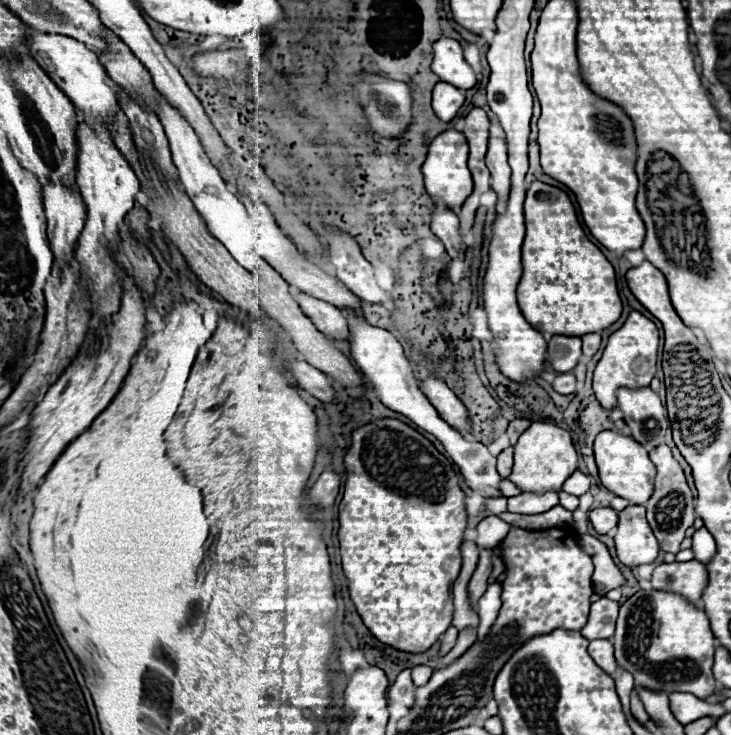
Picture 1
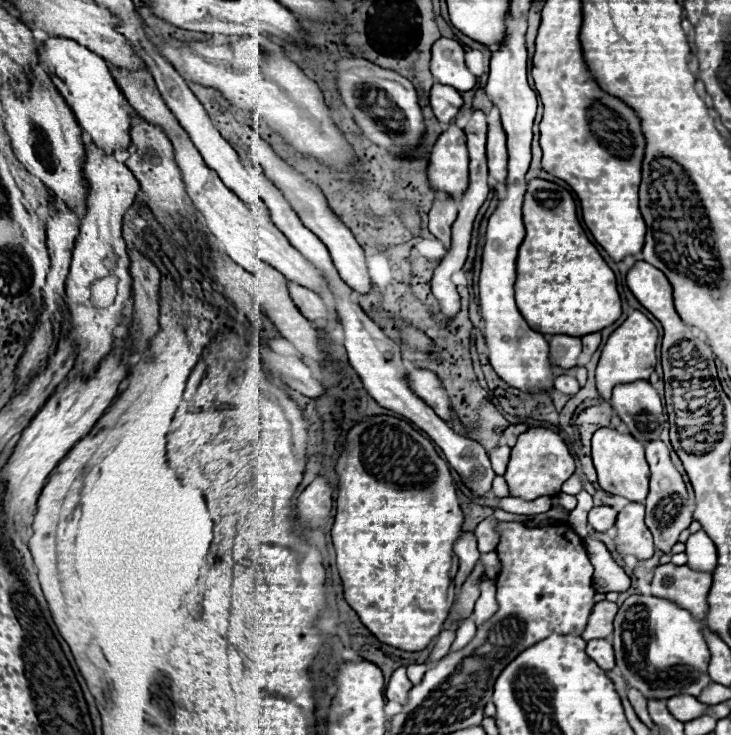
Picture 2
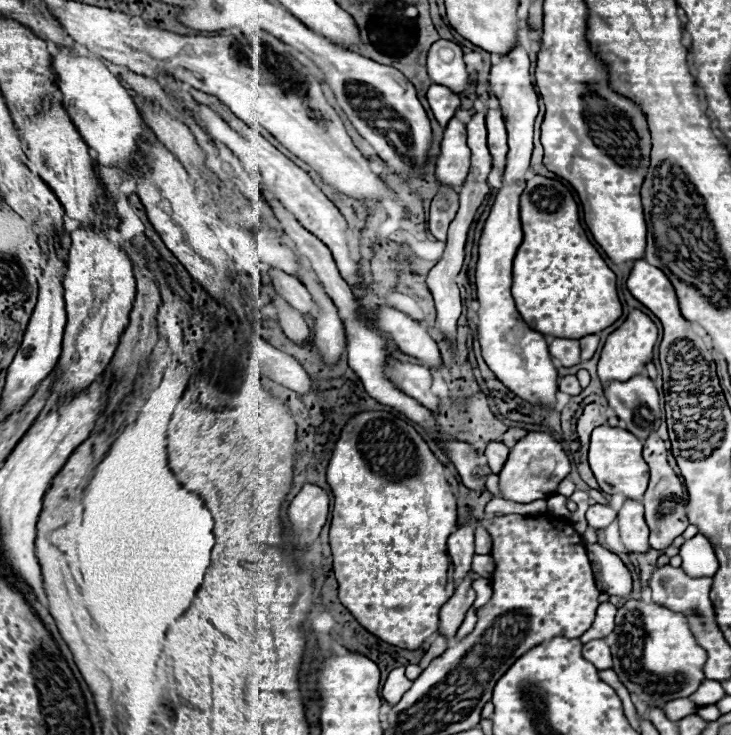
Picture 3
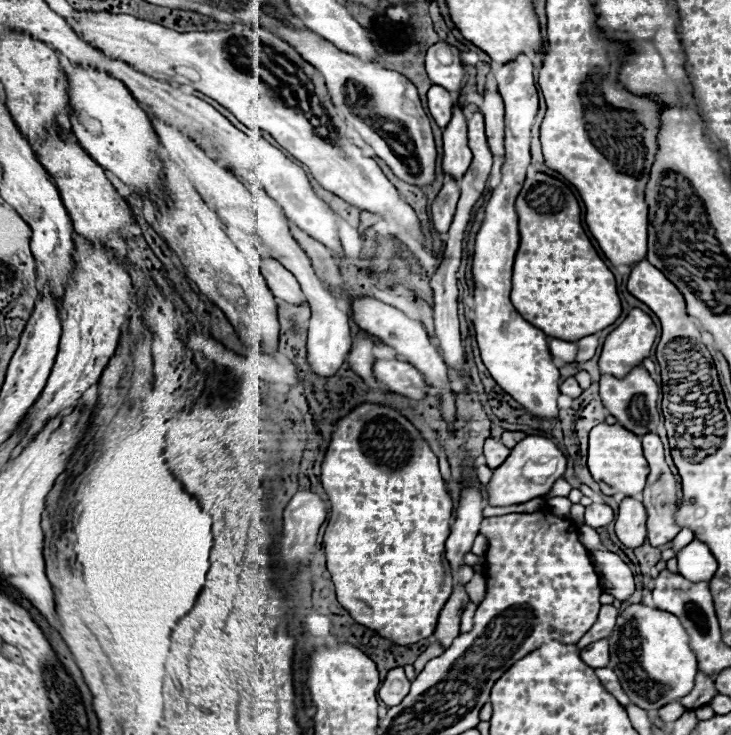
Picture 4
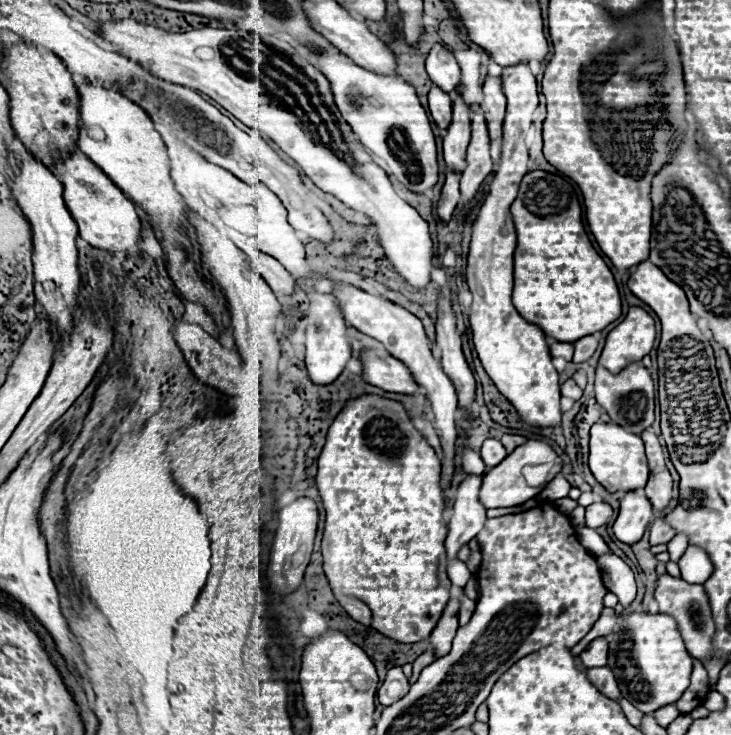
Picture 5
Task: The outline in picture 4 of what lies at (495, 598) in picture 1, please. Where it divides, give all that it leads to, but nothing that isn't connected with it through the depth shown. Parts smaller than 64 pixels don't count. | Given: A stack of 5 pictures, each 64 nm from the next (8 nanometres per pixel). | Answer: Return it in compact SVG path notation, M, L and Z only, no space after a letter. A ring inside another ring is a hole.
M474 574L474 578L466 584L466 592L470 594L470 600L474 604L480 604L486 598L486 578L480 574Z

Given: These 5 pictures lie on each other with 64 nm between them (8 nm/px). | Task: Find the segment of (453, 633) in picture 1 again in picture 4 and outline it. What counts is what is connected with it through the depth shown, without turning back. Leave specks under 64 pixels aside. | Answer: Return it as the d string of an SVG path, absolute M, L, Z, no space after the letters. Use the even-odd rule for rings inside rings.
M430 644L428 648L426 648L426 652L422 652L420 654L420 658L414 662L414 668L416 668L416 672L420 672L426 664L428 664L428 660L432 660L432 658L436 658L436 656L440 656L444 652L444 648L442 648L442 644Z

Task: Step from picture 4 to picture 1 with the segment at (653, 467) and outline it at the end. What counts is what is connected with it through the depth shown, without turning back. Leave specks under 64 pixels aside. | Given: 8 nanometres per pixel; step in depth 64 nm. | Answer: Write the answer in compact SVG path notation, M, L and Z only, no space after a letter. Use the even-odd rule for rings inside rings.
M662 444L658 448L654 448L650 452L650 460L654 462L658 474L656 474L656 488L654 488L654 494L652 498L648 500L646 504L646 518L648 518L648 524L654 532L654 536L658 538L658 544L660 544L660 550L664 552L672 552L672 554L678 554L680 552L680 544L686 536L686 530L694 524L694 498L692 498L692 490L688 486L688 480L684 476L684 470L680 468L678 460L674 458L672 450Z

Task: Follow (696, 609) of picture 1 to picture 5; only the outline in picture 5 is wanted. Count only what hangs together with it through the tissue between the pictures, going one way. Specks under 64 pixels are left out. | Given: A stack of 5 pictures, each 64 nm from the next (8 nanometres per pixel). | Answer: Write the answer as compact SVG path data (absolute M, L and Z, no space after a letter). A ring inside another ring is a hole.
M630 612L620 618L610 640L608 666L616 674L620 690L642 712L654 712L666 704L674 704L690 686L692 656L686 652L682 634L672 616Z

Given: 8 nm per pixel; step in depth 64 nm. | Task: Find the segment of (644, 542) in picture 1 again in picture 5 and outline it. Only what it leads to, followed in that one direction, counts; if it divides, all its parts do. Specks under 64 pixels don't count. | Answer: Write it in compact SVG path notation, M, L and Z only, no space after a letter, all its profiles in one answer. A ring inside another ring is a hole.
M628 492L620 502L620 514L614 522L614 534L624 544L640 542L652 516L652 506L640 492Z

